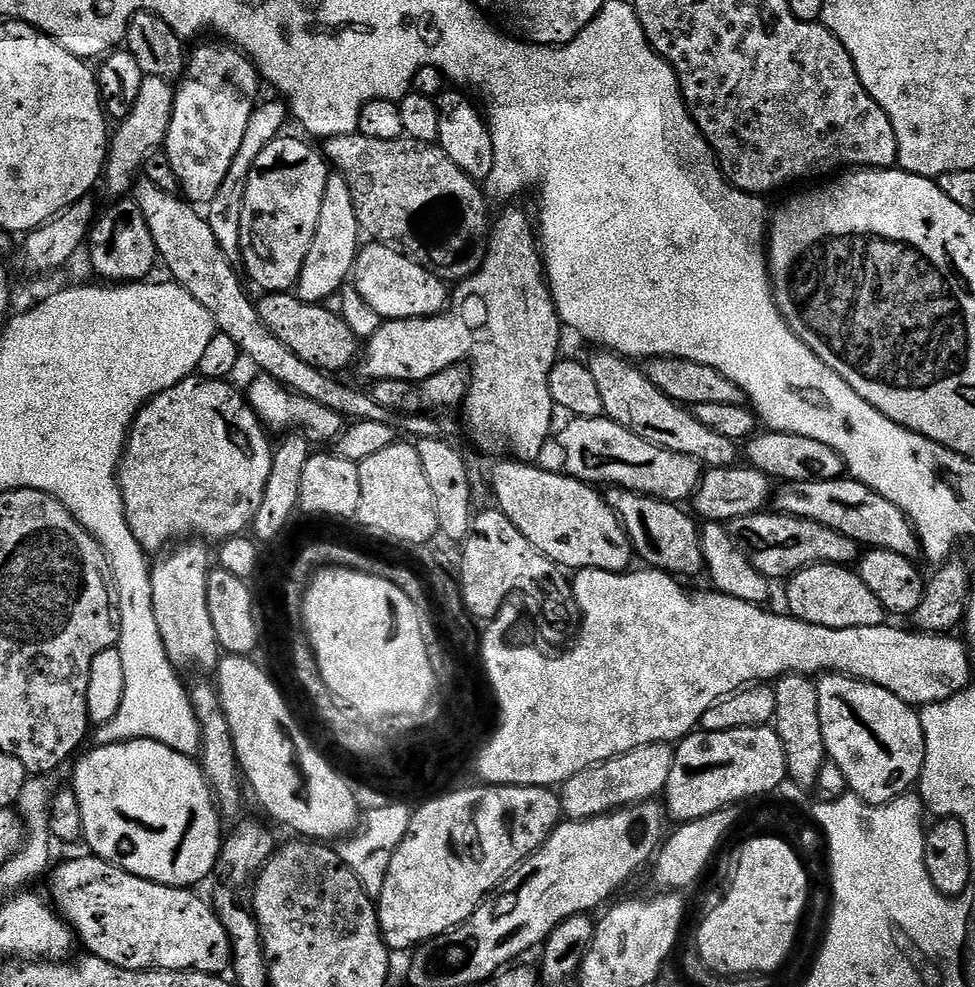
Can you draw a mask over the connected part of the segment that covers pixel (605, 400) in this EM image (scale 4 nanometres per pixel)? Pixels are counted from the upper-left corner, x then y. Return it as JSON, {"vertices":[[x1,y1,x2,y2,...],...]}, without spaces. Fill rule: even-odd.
{"vertices":[[596,350,586,363,590,374,594,374,594,383,598,386,604,416,618,422,626,430,638,434,638,438,646,438,646,442,654,442,671,452,693,456,701,465,708,464,712,470,731,468,737,463,737,441,722,438,722,434,714,434,707,426,702,426,698,418,692,415,687,407,675,404,670,397,662,394,654,382,650,382,643,371,635,368,623,355,607,350]]}

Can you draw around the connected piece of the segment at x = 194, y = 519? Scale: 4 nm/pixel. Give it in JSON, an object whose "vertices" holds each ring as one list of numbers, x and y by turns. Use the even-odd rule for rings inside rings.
{"vertices":[[193,374,187,376,182,382,178,382,170,390,166,390,148,401,136,415,136,421,132,423,131,431,128,434,128,442,124,445,124,455,120,458,118,479,120,497,126,510,126,522,130,526,130,534,134,534,134,538,138,538,145,553,153,554,152,552,160,551,163,553,173,542,191,537,188,536,191,532,197,532,200,536,209,536,210,539,216,540,215,542,223,542,232,536,247,533,251,529,252,519,258,514,258,506,262,506,262,494,266,494,266,478,270,478,274,444,273,441,268,441,269,433,256,417,256,412,249,404,247,395,241,389,239,392,238,389,231,388,230,385,228,380,208,380,202,375]]}

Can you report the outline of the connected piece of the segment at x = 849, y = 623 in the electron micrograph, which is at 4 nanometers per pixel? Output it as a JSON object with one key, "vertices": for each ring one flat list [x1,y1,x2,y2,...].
{"vertices":[[812,564,795,572,787,584,787,611,807,624,827,628,861,628,885,623,886,613,882,602,874,598,870,586,862,582,859,571,851,567,843,564]]}

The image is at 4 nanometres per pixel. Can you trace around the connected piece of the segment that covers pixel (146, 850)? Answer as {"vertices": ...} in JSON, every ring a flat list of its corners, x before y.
{"vertices":[[130,740,127,744,101,744,93,747,93,749,93,752,86,753,87,751,85,751,75,761,75,764,77,763,76,777,70,781,71,787,78,798,78,810,82,814,82,840,83,843,88,843,87,851,91,855,98,856,100,859,110,862,138,878,146,878,155,884,164,884,175,888,192,888,196,886,199,880,206,879,211,872,213,875,217,871,216,860,220,857,222,843,220,820,222,821,222,816,218,811,212,789,208,786,208,779,204,776,204,771,200,769,199,763,193,757,178,754,174,750,170,750,170,746,153,740]]}

